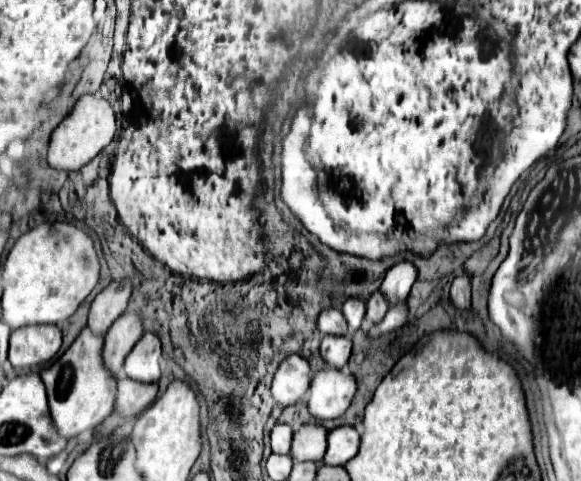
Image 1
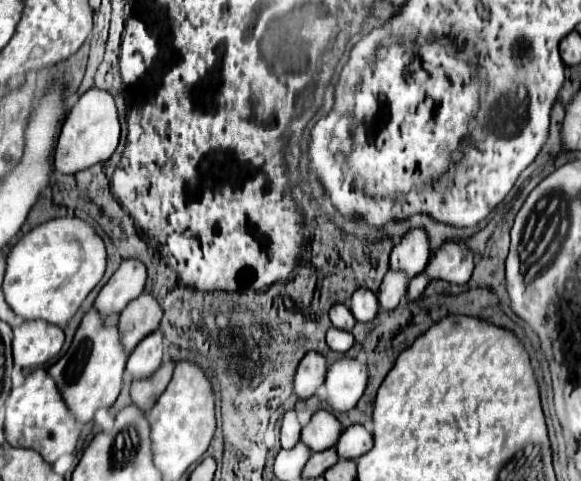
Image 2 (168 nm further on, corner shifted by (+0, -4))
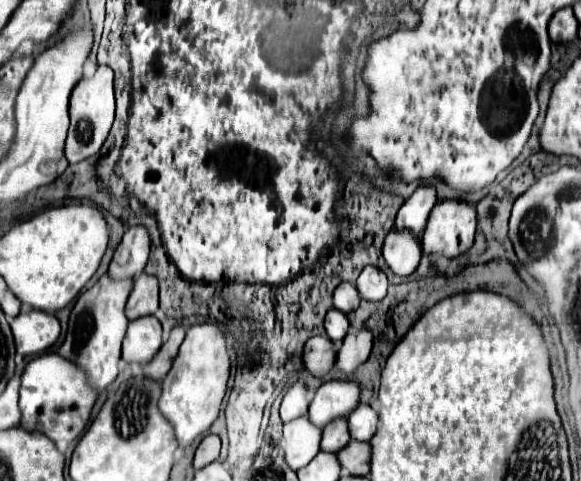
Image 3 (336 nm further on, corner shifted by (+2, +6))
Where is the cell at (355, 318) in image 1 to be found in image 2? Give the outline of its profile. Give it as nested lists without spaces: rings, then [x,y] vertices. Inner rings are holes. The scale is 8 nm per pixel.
[[[358,288],[358,290],[352,294],[352,298],[350,298],[350,310],[352,310],[352,314],[354,314],[356,320],[368,322],[368,320],[372,320],[372,318],[378,314],[378,310],[380,310],[380,306],[378,306],[378,296],[376,296],[372,290],[368,290],[368,288]]]

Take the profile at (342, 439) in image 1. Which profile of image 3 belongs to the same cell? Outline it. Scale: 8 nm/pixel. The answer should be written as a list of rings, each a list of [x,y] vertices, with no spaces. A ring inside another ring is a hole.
[[[358,404],[358,408],[348,416],[348,430],[352,440],[368,442],[376,434],[378,414],[366,404]]]

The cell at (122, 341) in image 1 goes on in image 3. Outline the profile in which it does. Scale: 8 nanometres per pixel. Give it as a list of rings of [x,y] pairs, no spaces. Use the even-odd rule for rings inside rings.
[[[140,274],[134,278],[132,292],[126,302],[128,320],[136,320],[142,316],[150,316],[158,310],[158,280],[148,274]]]

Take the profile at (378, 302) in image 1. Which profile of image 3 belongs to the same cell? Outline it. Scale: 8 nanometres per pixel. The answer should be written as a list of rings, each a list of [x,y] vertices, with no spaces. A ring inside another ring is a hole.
[[[390,232],[384,240],[382,248],[384,260],[388,268],[400,276],[410,276],[420,262],[420,240],[412,240],[412,236],[404,236],[404,232]]]

